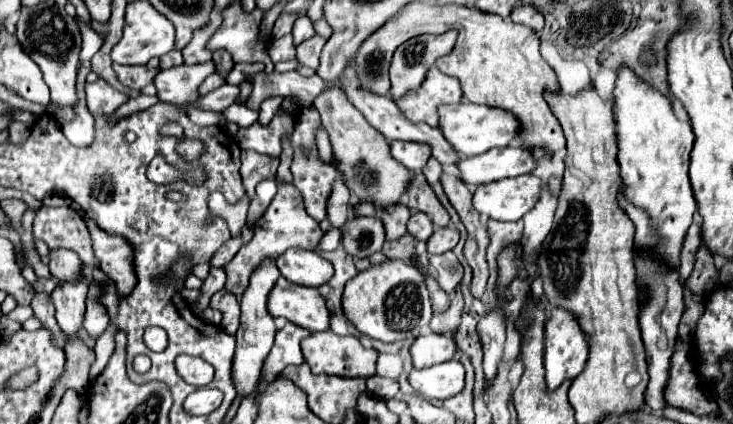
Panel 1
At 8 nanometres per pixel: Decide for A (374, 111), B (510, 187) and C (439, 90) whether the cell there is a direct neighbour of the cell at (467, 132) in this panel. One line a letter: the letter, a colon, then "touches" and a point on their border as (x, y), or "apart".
A: touches (448, 142)
B: apart
C: touches (440, 105)

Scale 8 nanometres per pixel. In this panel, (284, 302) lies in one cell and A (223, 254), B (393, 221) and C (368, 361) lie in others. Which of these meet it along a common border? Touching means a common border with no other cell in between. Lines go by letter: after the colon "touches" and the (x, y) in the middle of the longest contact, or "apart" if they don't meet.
A: apart
B: apart
C: touches (320, 331)

